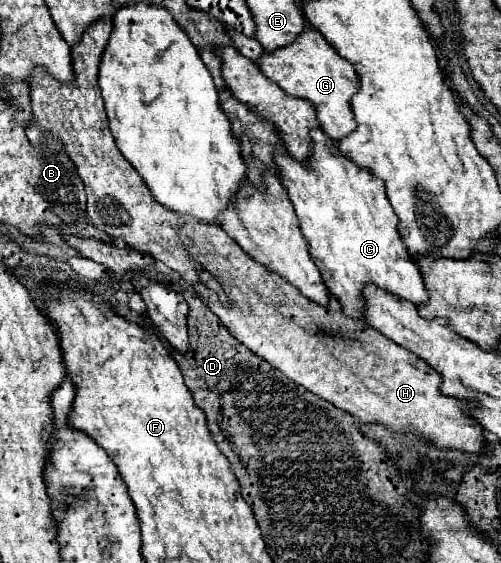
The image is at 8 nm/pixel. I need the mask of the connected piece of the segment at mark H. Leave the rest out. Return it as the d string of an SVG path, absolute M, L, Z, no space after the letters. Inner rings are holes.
M112 16L92 22L92 26L82 32L78 46L74 44L72 48L74 80L70 84L58 82L40 66L30 72L32 120L26 130L28 140L36 144L46 134L54 134L64 142L66 154L86 186L88 216L92 218L92 224L100 232L106 232L112 238L122 238L130 248L150 254L154 260L160 260L178 272L240 344L270 362L290 380L332 402L336 408L354 414L366 424L380 422L396 432L412 430L422 442L432 442L436 448L484 454L484 432L464 422L470 414L462 410L458 400L440 394L438 386L442 380L424 360L394 344L366 322L304 298L290 282L246 256L219 224L172 212L160 202L154 202L146 182L120 154L114 142L96 82L100 56L110 32ZM198 268L216 276L230 298L230 306L222 306L218 294L198 282Z

